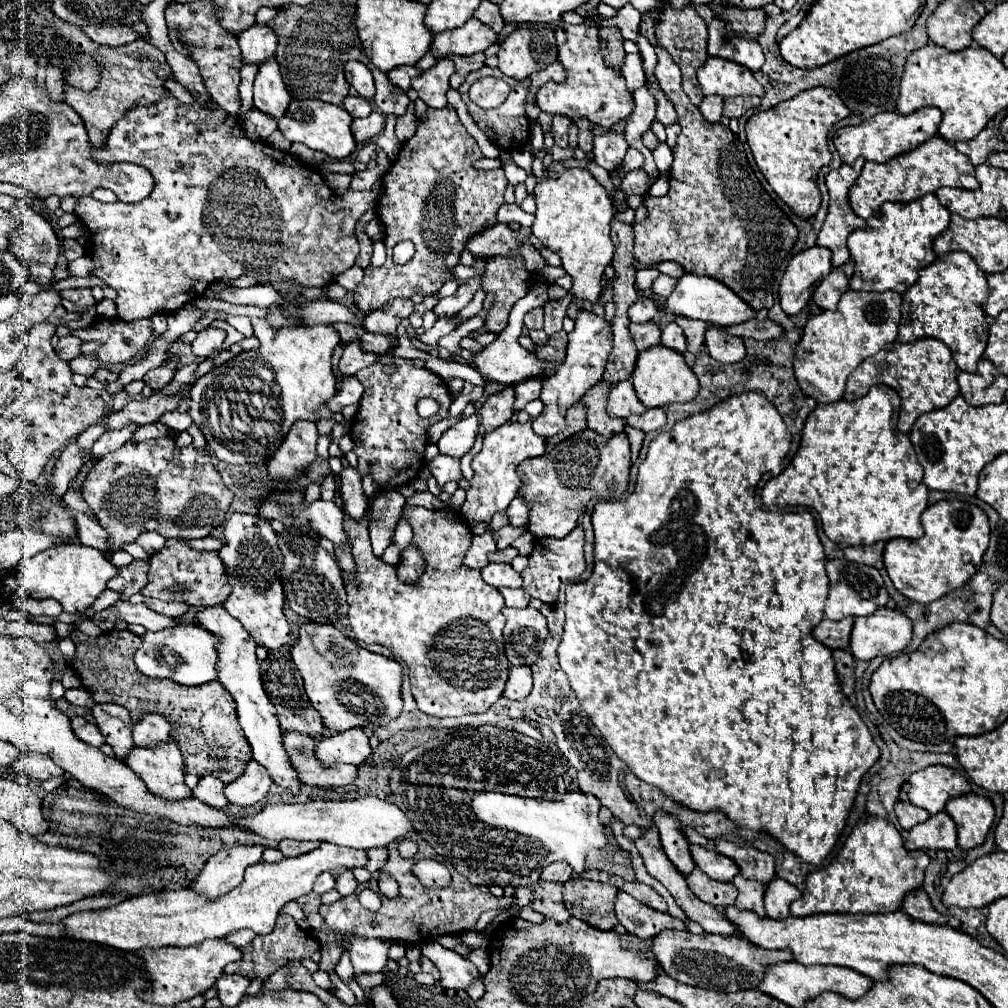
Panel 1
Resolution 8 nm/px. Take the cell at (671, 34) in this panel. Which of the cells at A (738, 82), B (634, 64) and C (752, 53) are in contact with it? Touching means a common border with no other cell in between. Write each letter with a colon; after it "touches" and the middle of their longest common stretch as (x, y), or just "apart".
A: touches (697, 79)
B: apart
C: touches (707, 42)

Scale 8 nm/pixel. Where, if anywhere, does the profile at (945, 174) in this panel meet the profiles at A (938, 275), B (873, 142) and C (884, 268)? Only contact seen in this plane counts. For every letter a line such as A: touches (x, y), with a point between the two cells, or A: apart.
A: apart
B: touches (901, 153)
C: touches (899, 201)

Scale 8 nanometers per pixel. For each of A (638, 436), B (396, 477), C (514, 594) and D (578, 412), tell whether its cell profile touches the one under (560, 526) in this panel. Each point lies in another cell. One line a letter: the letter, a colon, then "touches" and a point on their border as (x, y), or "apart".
A: touches (629, 447)
B: apart
C: apart
D: touches (568, 437)

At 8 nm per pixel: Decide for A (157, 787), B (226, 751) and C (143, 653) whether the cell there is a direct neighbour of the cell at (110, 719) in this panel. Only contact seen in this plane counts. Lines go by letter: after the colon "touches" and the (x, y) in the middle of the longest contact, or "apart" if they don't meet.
A: touches (128, 754)
B: touches (120, 705)
C: apart

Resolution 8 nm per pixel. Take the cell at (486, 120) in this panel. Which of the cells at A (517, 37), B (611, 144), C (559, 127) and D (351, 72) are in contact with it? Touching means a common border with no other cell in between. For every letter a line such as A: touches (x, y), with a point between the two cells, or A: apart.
A: touches (511, 77)
B: apart
C: apart
D: apart

